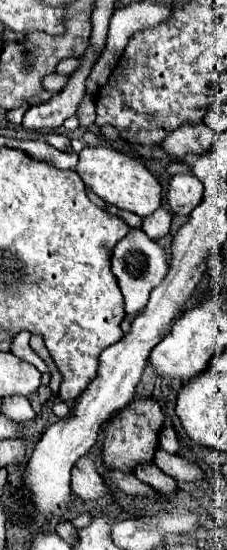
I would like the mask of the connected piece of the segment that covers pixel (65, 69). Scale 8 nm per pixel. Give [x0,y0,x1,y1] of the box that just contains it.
[56,58,78,76]

